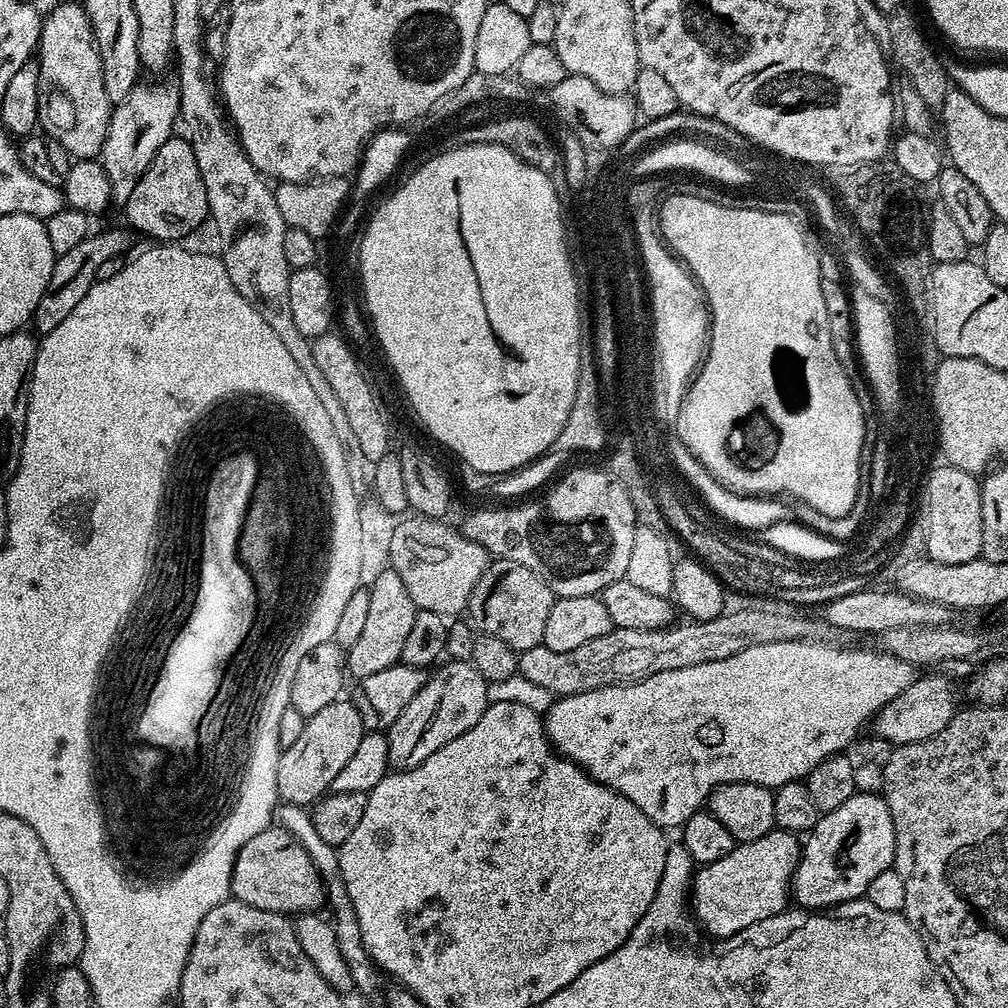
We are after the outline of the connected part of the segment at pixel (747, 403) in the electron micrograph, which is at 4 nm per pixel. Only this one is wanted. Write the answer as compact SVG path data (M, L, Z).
M684 195L680 200L671 200L668 208L664 208L664 232L668 232L668 240L672 240L672 244L676 244L676 248L680 248L680 252L684 252L684 256L688 256L688 264L692 264L692 268L696 268L696 276L700 276L700 280L704 280L704 288L708 288L708 292L704 295L707 301L707 309L710 313L710 339L706 345L706 355L703 357L702 363L699 365L698 371L695 373L694 379L687 385L684 392L684 400L678 405L676 439L680 440L690 450L690 454L694 454L694 458L698 458L698 462L702 462L702 466L711 474L716 481L722 486L729 488L731 492L737 496L759 496L761 498L776 498L783 494L785 497L798 500L801 504L808 504L810 508L821 511L822 514L830 516L844 516L850 513L851 507L854 506L854 498L858 498L859 478L859 455L862 451L862 442L864 438L864 416L866 413L865 405L860 403L858 394L852 385L853 380L846 374L846 370L838 362L838 354L834 354L834 342L830 342L830 322L826 322L826 301L822 298L822 273L820 273L820 260L812 253L812 248L808 245L808 240L804 237L804 232L795 224L793 217L786 213L764 212L762 209L748 209L732 207L728 202L718 202L708 200L707 195L694 197Z

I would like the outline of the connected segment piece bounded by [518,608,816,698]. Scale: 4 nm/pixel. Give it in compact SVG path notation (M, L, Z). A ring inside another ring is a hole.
M772 608L728 610L713 620L684 623L688 624L642 630L612 628L602 634L602 638L593 638L586 642L586 646L578 646L575 650L550 650L546 645L539 644L519 653L518 672L559 698L611 684L650 678L650 674L662 674L662 670L682 670L682 666L718 662L730 658L730 654L738 654L750 646L762 646L766 642L807 640L816 628L815 622L804 616L791 616L788 612L775 612Z

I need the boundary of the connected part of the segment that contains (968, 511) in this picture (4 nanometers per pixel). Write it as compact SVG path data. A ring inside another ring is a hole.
M941 463L941 468L936 468L927 473L922 484L922 500L924 496L924 537L926 538L927 559L943 564L961 564L971 560L981 559L982 550L982 498L980 497L981 481L966 470L958 470L953 464Z

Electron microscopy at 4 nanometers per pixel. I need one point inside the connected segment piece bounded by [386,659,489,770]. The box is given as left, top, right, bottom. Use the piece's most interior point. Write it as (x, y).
(450, 701)

